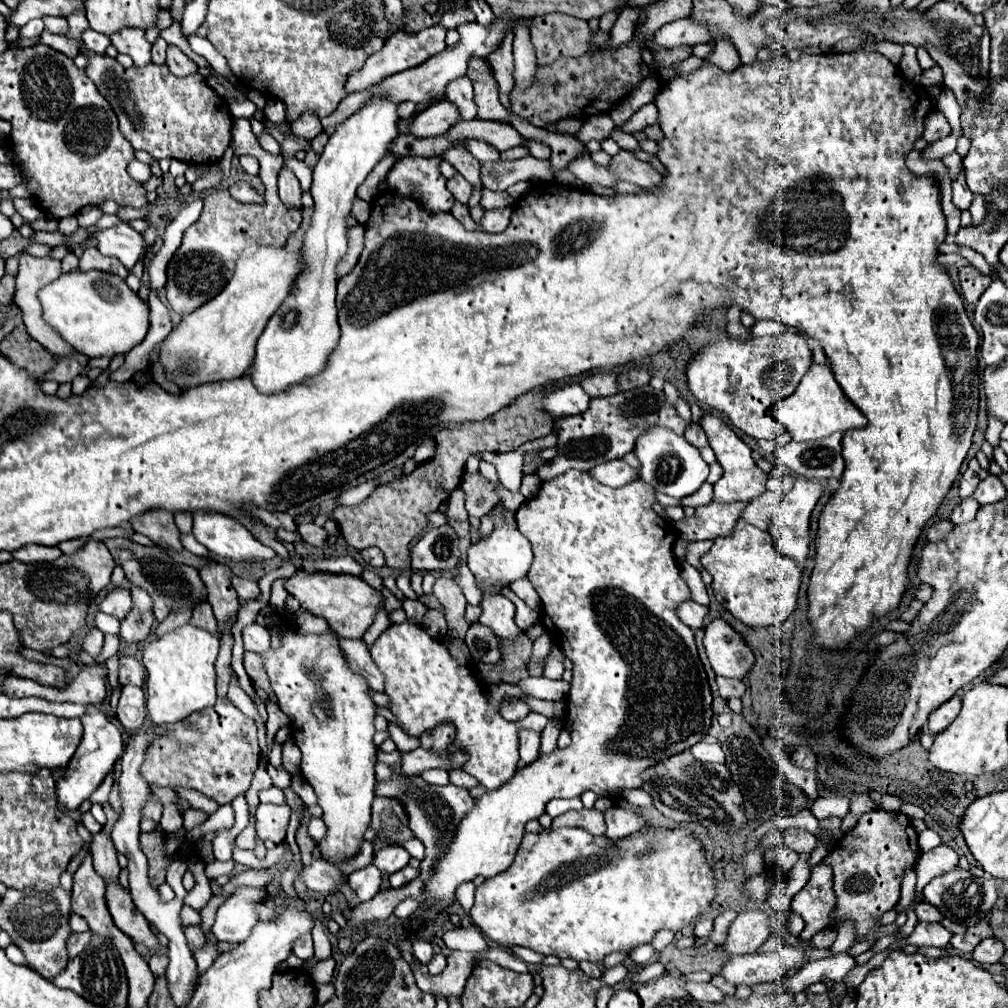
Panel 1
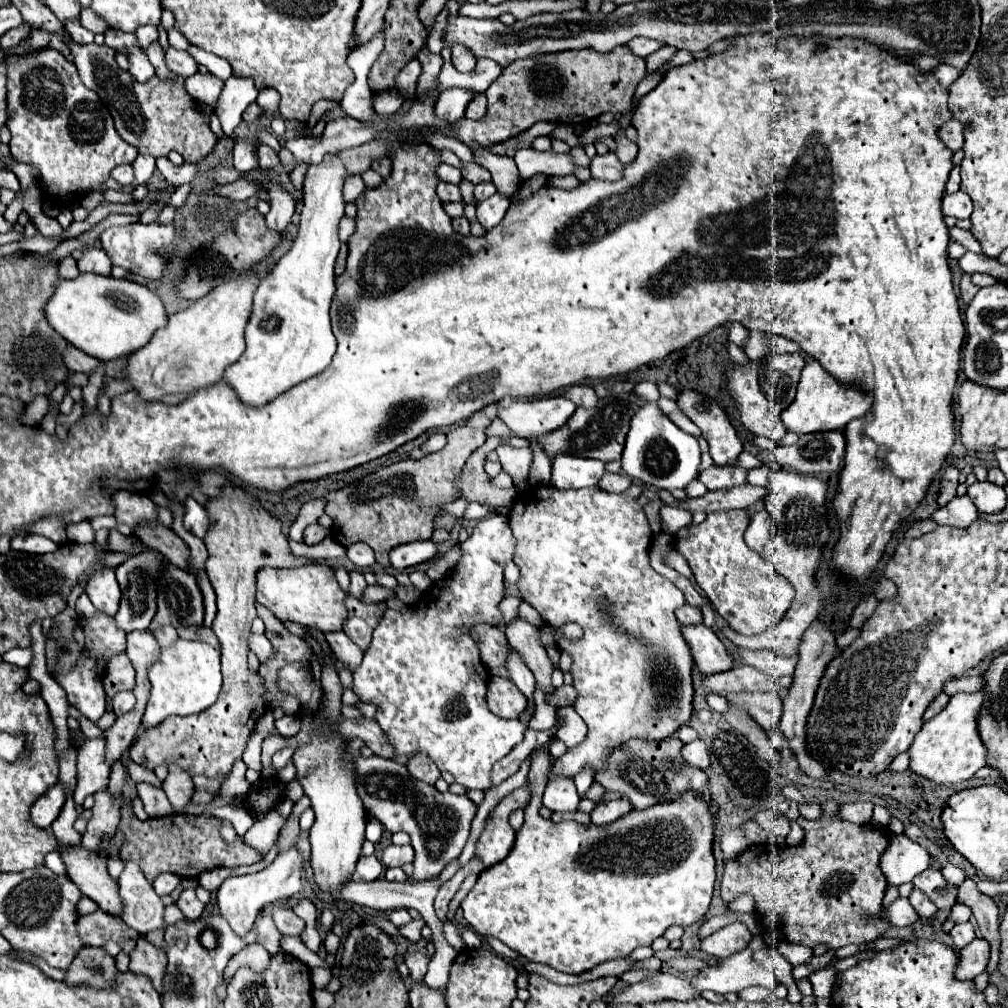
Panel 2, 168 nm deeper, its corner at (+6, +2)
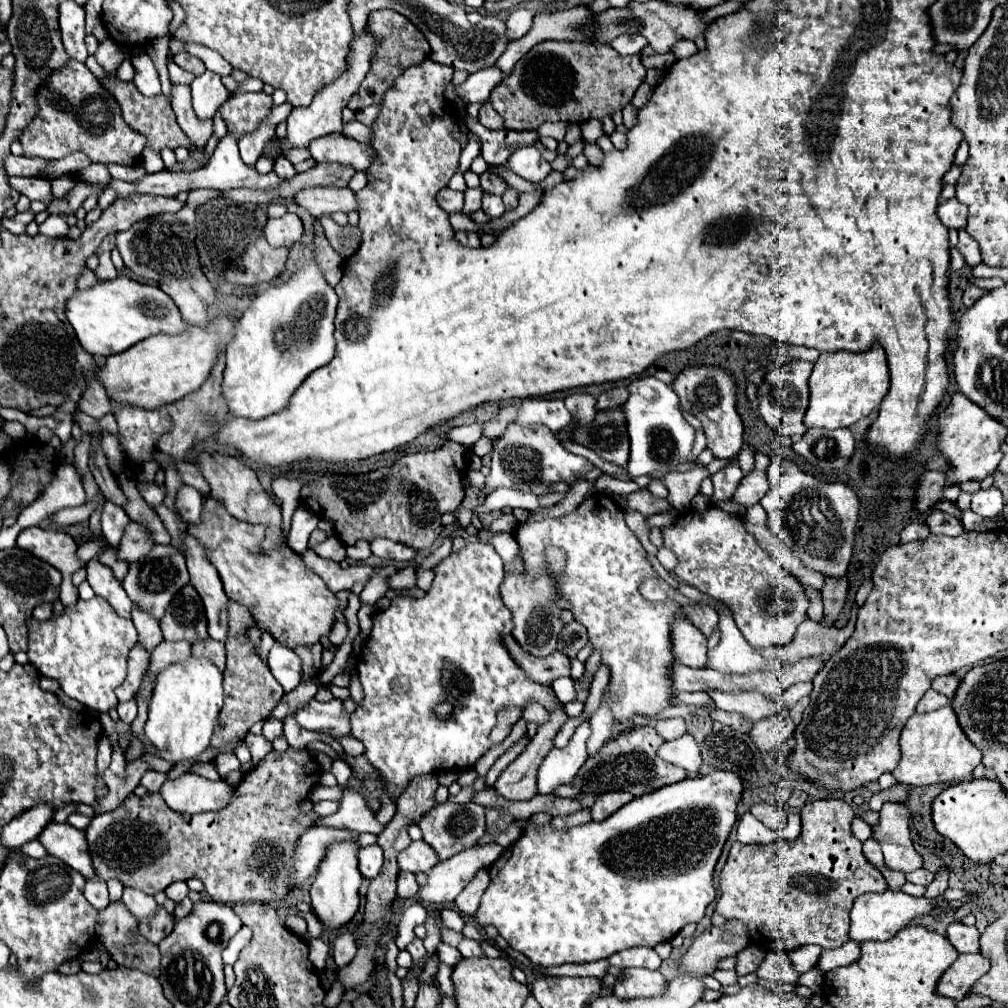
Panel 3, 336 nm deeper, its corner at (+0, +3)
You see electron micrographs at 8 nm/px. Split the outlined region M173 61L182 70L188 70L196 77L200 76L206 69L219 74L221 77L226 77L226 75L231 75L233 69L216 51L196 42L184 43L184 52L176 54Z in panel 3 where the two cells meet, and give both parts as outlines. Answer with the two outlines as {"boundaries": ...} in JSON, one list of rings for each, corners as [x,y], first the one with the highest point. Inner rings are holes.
{"boundaries":[[[[196,42],[184,43],[184,51],[190,55],[196,56],[196,58],[200,58],[206,68],[215,72],[215,74],[219,74],[221,77],[231,75],[232,66],[228,64],[228,62],[225,62],[216,51],[212,51],[210,48],[201,46]]],[[[180,52],[174,56],[173,59],[176,64],[185,71],[190,71],[194,73],[194,75],[200,76],[207,69],[204,62],[200,60],[200,58],[196,58],[194,55],[190,55],[188,53]]]]}

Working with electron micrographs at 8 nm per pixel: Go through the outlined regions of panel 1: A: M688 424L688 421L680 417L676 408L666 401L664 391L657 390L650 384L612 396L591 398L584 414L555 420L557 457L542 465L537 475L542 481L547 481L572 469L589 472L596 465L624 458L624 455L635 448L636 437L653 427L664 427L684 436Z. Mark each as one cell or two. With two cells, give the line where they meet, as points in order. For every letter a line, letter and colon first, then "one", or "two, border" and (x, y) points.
A: one

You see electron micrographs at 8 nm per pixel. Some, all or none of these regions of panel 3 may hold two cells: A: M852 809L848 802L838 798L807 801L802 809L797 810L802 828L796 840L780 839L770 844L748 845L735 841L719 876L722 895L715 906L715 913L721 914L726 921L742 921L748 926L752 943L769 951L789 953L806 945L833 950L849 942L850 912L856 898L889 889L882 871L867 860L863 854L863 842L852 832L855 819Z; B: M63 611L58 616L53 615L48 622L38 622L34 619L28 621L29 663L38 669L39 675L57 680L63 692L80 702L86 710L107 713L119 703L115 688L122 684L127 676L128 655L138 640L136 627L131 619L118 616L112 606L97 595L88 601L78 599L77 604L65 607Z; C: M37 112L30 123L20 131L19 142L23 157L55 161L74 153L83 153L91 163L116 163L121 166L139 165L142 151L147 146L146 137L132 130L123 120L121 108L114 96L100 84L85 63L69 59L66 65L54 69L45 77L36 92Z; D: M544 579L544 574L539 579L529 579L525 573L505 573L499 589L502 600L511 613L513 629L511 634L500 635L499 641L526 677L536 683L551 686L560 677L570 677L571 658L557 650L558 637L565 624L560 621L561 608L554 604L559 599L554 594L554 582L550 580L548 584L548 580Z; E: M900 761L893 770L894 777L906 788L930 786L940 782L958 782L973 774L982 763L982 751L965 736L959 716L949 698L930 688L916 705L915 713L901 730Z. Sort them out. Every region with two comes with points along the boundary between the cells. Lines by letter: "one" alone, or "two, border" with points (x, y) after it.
A: one
B: one
C: one
D: two, border (511, 634), (512, 638), (529, 654), (543, 656), (556, 650)
E: two, border (950, 703), (931, 711), (915, 713)

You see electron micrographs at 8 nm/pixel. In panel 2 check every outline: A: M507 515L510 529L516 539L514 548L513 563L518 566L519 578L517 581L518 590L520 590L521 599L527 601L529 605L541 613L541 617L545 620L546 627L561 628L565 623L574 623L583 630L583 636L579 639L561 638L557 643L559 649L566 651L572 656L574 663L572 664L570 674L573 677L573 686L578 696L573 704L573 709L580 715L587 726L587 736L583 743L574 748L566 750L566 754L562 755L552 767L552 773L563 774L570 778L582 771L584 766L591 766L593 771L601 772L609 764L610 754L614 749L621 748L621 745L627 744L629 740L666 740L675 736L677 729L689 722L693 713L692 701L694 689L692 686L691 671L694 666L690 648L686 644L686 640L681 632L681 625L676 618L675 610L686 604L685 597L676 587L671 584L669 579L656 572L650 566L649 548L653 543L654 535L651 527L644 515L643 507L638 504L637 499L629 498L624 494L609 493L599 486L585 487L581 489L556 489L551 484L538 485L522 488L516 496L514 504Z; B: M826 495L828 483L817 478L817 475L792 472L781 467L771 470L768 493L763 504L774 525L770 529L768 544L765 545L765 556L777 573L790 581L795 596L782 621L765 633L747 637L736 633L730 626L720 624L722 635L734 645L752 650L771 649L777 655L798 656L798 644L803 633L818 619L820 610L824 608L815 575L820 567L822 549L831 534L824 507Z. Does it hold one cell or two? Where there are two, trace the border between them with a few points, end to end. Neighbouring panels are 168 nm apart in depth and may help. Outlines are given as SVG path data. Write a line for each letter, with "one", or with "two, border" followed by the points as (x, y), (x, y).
A: one
B: one

